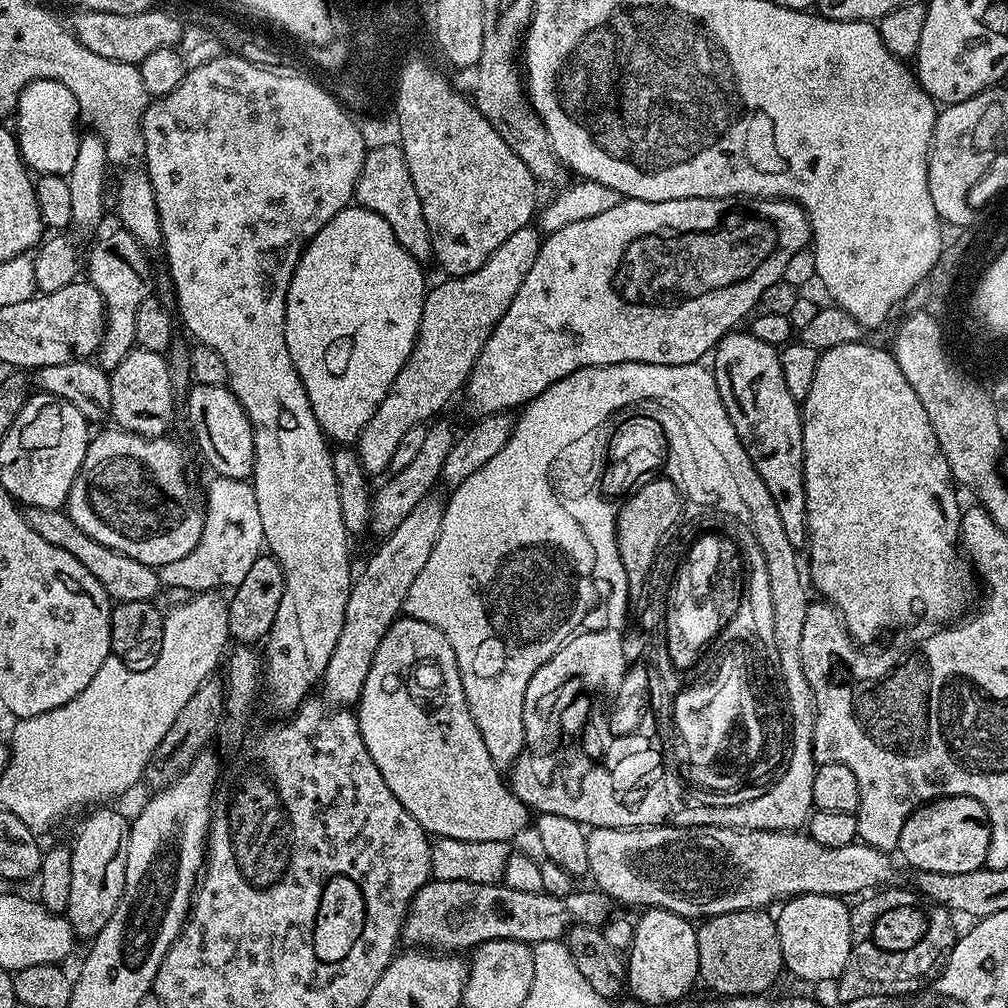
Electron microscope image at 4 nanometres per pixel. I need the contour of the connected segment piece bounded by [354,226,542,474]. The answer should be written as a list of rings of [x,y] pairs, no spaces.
[[[535,227],[514,230],[514,234],[490,254],[478,271],[469,276],[444,278],[433,292],[431,289],[425,295],[422,322],[410,358],[402,366],[398,378],[394,378],[378,410],[374,410],[374,418],[366,422],[362,434],[356,439],[354,447],[360,454],[360,464],[365,472],[387,473],[392,468],[394,450],[398,450],[406,430],[414,430],[414,426],[431,421],[440,414],[435,412],[442,411],[448,399],[467,384],[486,338],[490,338],[514,294],[518,294],[518,286],[522,286],[526,274],[530,274],[530,266],[534,266],[534,258],[538,258],[541,243],[541,233]]]

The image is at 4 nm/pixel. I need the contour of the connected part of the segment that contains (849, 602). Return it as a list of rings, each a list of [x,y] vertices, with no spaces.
[[[857,342],[854,344],[847,344],[846,346],[834,346],[833,348],[826,348],[820,352],[820,361],[818,362],[818,370],[814,374],[814,382],[810,386],[810,394],[802,402],[802,419],[804,422],[804,485],[806,486],[806,518],[808,519],[808,539],[806,541],[806,553],[808,552],[808,560],[806,556],[806,564],[812,567],[812,576],[810,572],[810,584],[813,589],[817,588],[821,592],[823,599],[831,604],[833,608],[839,612],[842,619],[844,619],[845,626],[848,627],[849,634],[856,639],[856,643],[861,646],[868,646],[872,639],[875,638],[879,632],[884,632],[887,628],[900,628],[903,624],[908,624],[911,620],[920,620],[924,616],[924,620],[931,626],[948,626],[953,623],[955,616],[963,617],[964,604],[968,604],[976,596],[976,584],[973,573],[970,571],[969,565],[963,559],[956,560],[956,548],[958,552],[958,545],[961,543],[960,538],[960,517],[962,515],[962,504],[956,501],[957,489],[954,487],[952,474],[947,468],[946,458],[943,457],[942,449],[938,446],[938,439],[935,437],[934,429],[930,426],[930,419],[926,416],[925,407],[919,402],[917,394],[908,382],[906,377],[899,369],[898,362],[895,361],[893,353],[886,347],[875,348],[869,342]]]

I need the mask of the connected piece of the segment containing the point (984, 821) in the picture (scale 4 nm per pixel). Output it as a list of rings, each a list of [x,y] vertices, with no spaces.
[[[941,796],[938,800],[930,800],[913,807],[912,813],[902,826],[898,852],[904,855],[909,869],[918,872],[934,870],[942,874],[966,874],[970,870],[978,870],[987,865],[991,841],[992,827],[982,802],[969,796]]]

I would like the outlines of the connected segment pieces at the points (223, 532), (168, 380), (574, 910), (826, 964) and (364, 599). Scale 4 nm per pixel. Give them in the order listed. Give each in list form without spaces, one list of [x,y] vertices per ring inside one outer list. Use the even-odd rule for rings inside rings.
[[[216,476],[212,480],[204,497],[204,526],[198,546],[184,558],[164,563],[157,569],[161,585],[167,589],[182,588],[195,594],[225,590],[228,586],[235,588],[262,554],[262,518],[259,517],[258,502],[251,483],[225,476]]]
[[[136,346],[118,362],[116,368],[111,369],[112,385],[110,386],[110,406],[112,407],[111,423],[115,427],[123,428],[125,432],[133,432],[139,436],[163,436],[169,430],[172,419],[176,416],[176,399],[178,393],[172,387],[172,369],[170,360],[163,352],[146,350]]]
[[[429,879],[416,892],[408,907],[402,933],[409,945],[424,950],[439,950],[452,954],[456,948],[475,949],[491,940],[517,940],[533,946],[544,940],[559,940],[567,937],[569,928],[585,924],[603,929],[613,919],[614,901],[605,892],[573,890],[565,896],[551,896],[549,892],[527,893],[507,887],[503,882],[479,884],[470,881],[442,881]]]
[[[805,892],[802,896],[785,899],[779,908],[776,929],[785,969],[789,973],[792,971],[800,980],[832,982],[839,978],[842,970],[846,970],[846,958],[850,958],[854,943],[850,930],[849,905],[838,896]]]
[[[436,494],[422,498],[422,502],[418,502],[410,514],[406,514],[402,523],[389,536],[383,537],[381,544],[384,545],[353,579],[342,634],[338,634],[338,646],[334,646],[334,654],[330,654],[330,662],[322,677],[322,696],[329,705],[352,706],[359,701],[379,643],[401,615],[406,594],[410,586],[414,586],[414,578],[418,578],[422,566],[426,566],[426,558],[430,558],[430,550],[434,550],[434,542],[438,542],[444,506],[445,501],[439,500]]]

